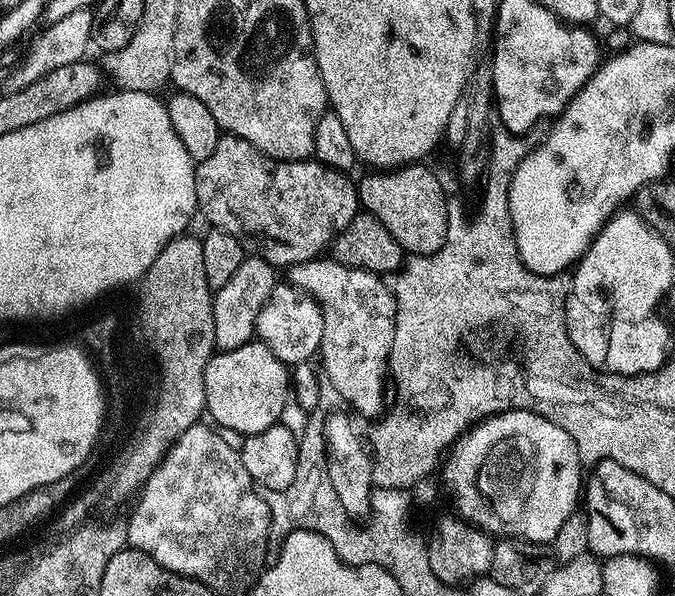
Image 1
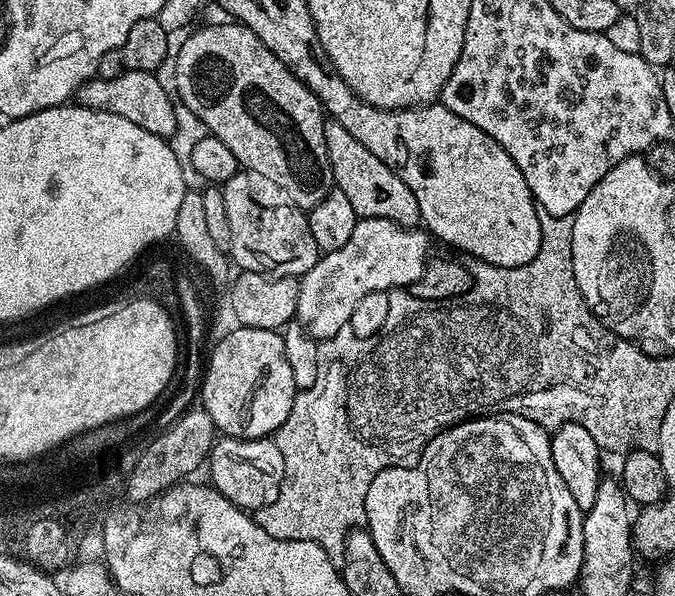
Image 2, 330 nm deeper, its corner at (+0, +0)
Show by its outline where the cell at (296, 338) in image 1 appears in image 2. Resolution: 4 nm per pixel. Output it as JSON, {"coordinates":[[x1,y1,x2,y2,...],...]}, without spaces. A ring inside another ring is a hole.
{"coordinates":[[378,218,357,219,354,234,350,234,346,246,341,246,333,252,323,253,320,261,305,276,299,277,300,289,294,317,295,323,300,324,317,342,330,339,334,334,338,334,338,330,348,327,350,314,354,314,358,302,362,302,366,294,388,292,394,288,407,289,423,274,424,265,430,259,428,240,430,241,429,233,416,226,404,228,400,224]]}

